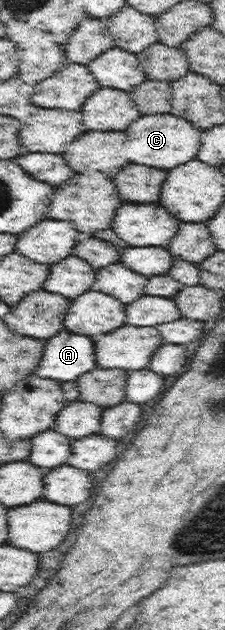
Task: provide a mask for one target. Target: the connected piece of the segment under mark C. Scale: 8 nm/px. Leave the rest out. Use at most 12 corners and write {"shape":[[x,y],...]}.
{"shape":[[171,113],[126,129],[132,163],[170,173],[197,159],[201,130]]}

